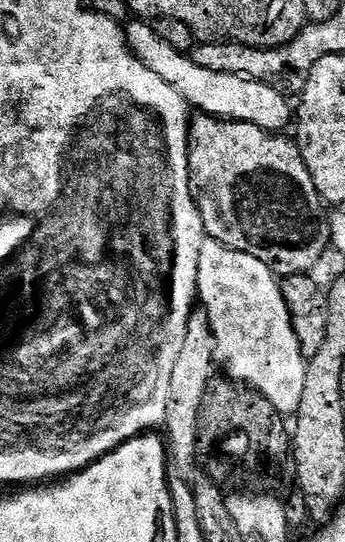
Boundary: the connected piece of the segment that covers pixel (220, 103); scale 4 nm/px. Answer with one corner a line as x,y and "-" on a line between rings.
132,22
128,26
126,39
132,54
188,101
193,109
209,116
218,116
221,120
241,120
273,134
283,133
287,124
289,127
294,112
291,107
288,109
284,101
287,100
285,93
257,80
249,80
247,76
231,76
198,66
191,55
173,50
166,42
162,42
151,23

